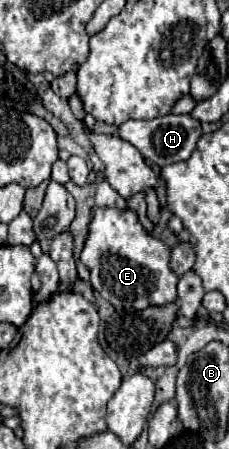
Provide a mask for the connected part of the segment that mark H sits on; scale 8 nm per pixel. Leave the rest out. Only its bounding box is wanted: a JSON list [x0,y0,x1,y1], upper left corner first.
[115,114,201,166]

